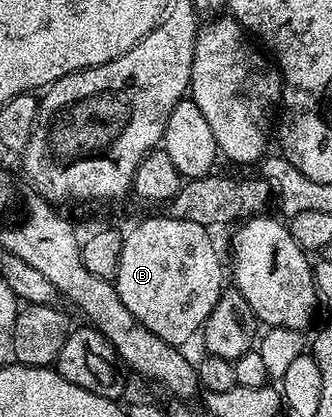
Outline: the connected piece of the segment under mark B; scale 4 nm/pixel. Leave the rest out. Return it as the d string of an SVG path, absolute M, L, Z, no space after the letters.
M166 214L152 216L124 232L122 258L114 283L122 306L166 342L177 346L199 333L226 288L226 268L220 265L213 233L198 222L182 222Z

